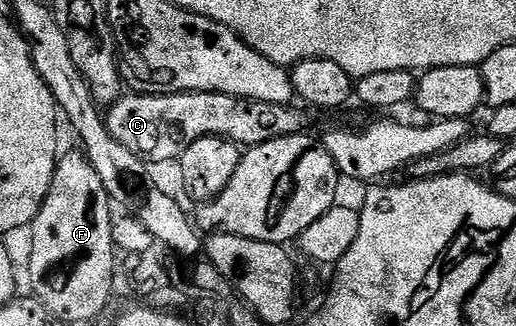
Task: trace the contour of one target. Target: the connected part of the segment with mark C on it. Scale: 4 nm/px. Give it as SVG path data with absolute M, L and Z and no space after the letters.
M151 92L125 93L113 106L107 107L106 121L110 136L122 144L122 148L132 150L149 163L175 163L192 144L203 138L224 138L241 148L251 148L278 140L286 136L305 133L311 124L313 115L307 109L295 110L295 105L262 104L245 98L235 98L214 92L182 92L181 94L154 94Z

